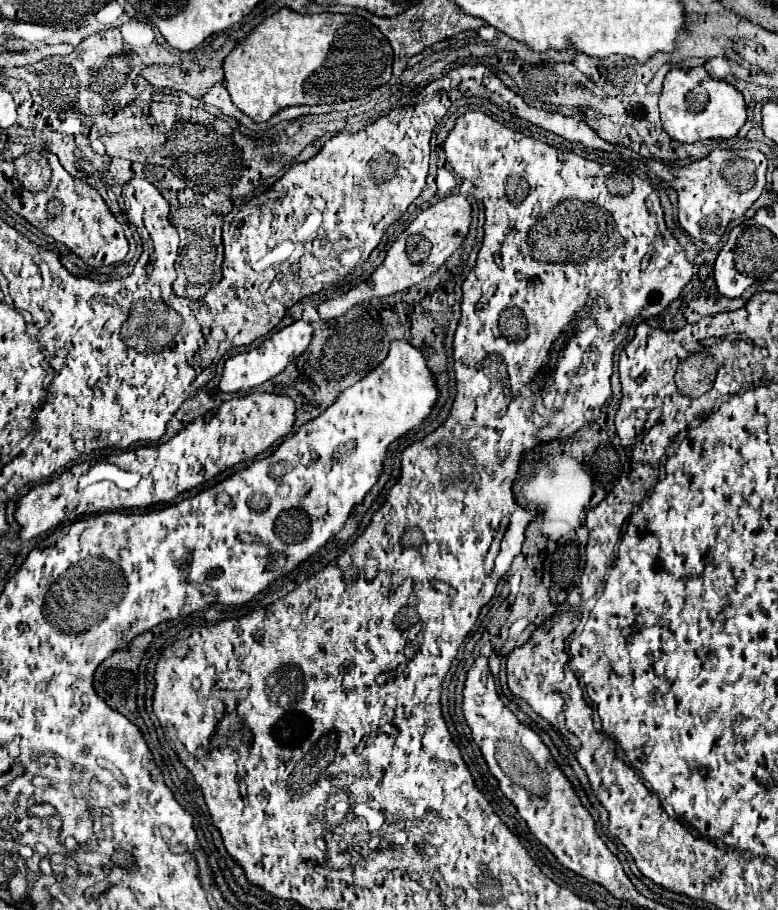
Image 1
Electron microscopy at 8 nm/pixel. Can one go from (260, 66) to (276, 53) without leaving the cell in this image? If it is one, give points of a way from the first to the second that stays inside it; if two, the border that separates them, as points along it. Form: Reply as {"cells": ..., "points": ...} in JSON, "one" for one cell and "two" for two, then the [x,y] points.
{"cells":"one","points":[[268,58]]}

